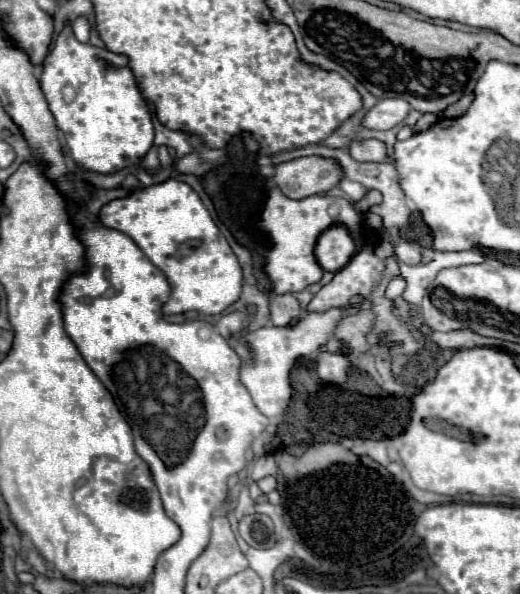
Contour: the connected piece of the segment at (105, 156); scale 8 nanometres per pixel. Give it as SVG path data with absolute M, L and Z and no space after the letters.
M65 28L59 34L51 54L43 62L41 88L49 102L49 108L57 120L57 126L63 130L67 138L71 158L77 166L83 166L91 172L107 174L135 164L153 144L153 124L149 108L137 90L133 72L127 62L129 60L125 56L117 56L105 48L95 48L91 44L79 42L71 28Z

